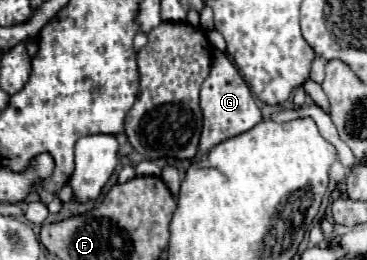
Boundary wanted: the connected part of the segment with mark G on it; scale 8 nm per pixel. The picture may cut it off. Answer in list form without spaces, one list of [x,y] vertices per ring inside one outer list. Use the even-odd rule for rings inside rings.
[[[214,50],[210,76],[204,80],[202,90],[200,90],[200,108],[204,114],[204,126],[202,126],[202,136],[200,136],[202,152],[208,152],[216,144],[250,130],[252,126],[256,126],[262,120],[260,108],[256,106],[256,100],[252,98],[248,84],[244,82],[244,78],[240,76],[240,72],[232,64],[232,60],[218,50]]]

